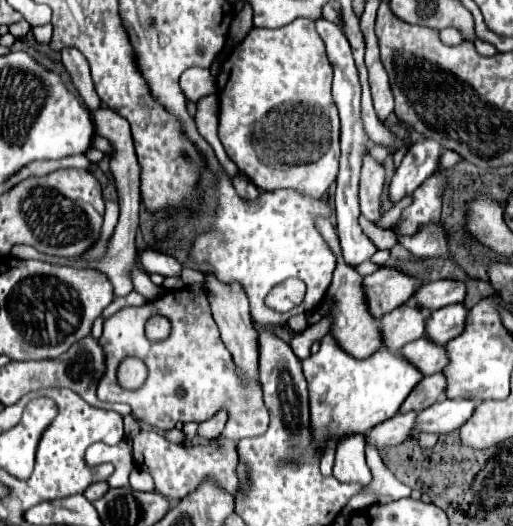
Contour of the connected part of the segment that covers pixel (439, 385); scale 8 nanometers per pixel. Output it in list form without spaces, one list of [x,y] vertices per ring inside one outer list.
[[[444,374],[426,376],[414,388],[414,394],[410,394],[410,398],[406,398],[400,412],[406,412],[406,410],[418,410],[420,412],[444,396],[446,396],[446,376]]]

